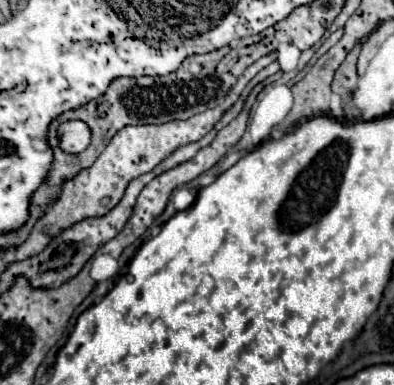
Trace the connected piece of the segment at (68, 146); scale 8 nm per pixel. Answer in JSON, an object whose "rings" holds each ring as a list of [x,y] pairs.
{"rings":[[[65,121],[59,125],[59,147],[65,153],[81,153],[89,147],[91,129],[83,121]]]}

